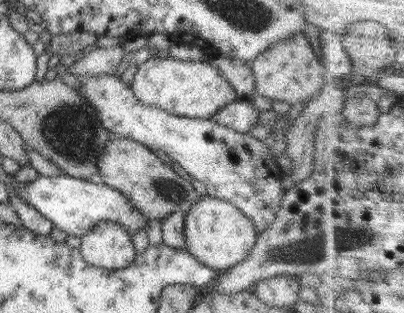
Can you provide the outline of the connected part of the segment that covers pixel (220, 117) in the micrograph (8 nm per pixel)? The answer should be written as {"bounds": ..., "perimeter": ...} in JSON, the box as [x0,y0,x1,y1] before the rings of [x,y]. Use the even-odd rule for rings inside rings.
{"bounds":[212,99,259,133],"perimeter":[[[240,99],[219,108],[212,118],[223,126],[245,133],[259,124],[259,111],[251,105],[250,100]]]}

